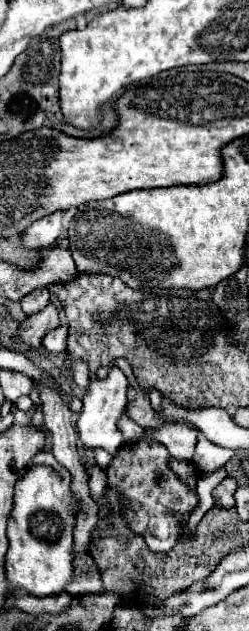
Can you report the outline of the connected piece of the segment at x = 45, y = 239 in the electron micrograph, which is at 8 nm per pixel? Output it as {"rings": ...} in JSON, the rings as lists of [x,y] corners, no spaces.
{"rings":[[[59,210],[59,212],[53,212],[49,216],[33,222],[25,230],[23,244],[27,248],[49,248],[49,246],[53,246],[53,242],[59,238],[63,216],[65,216],[65,212]]]}

